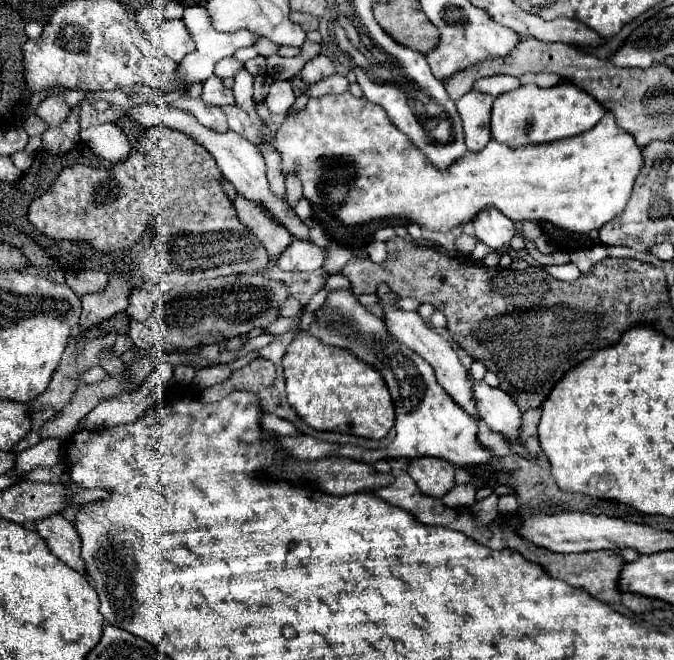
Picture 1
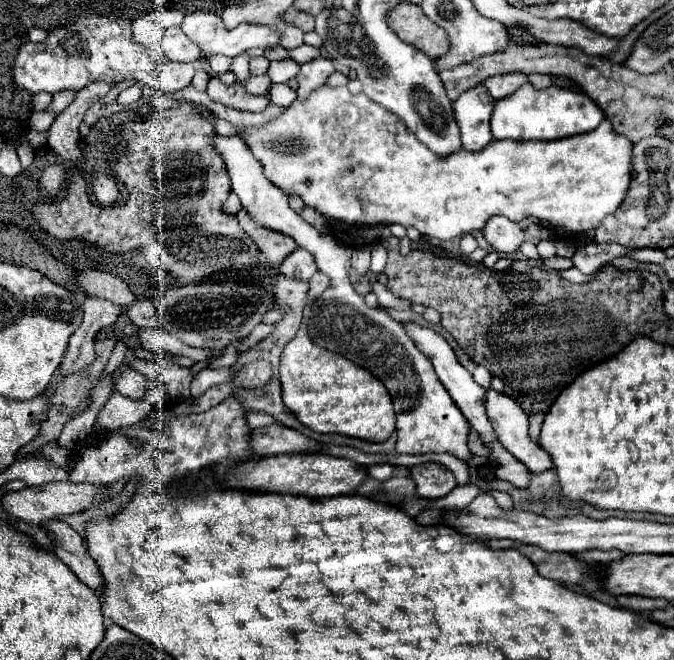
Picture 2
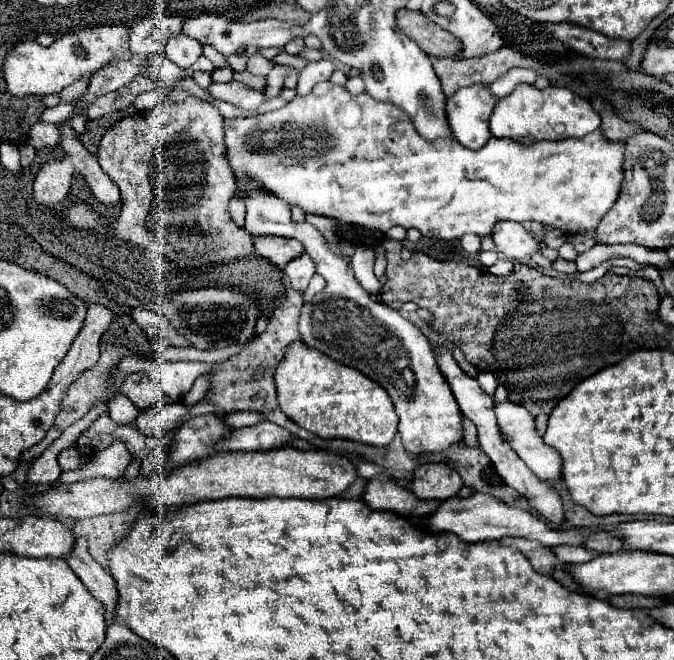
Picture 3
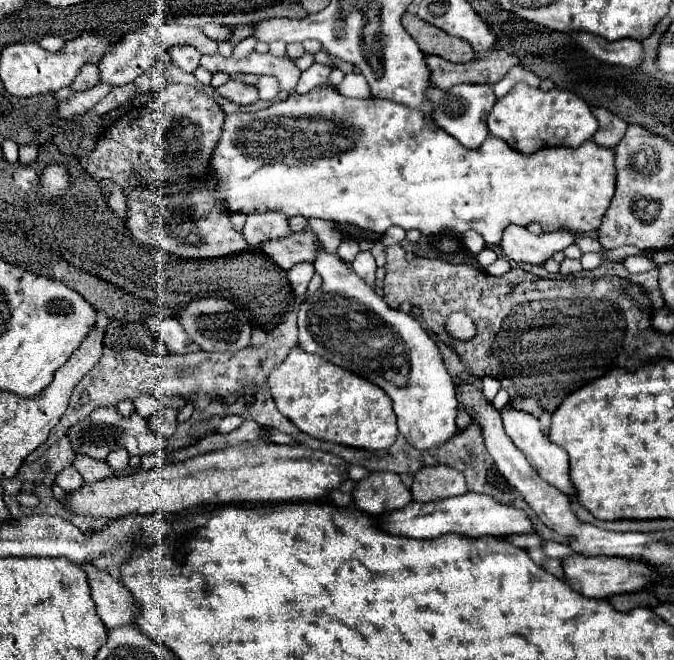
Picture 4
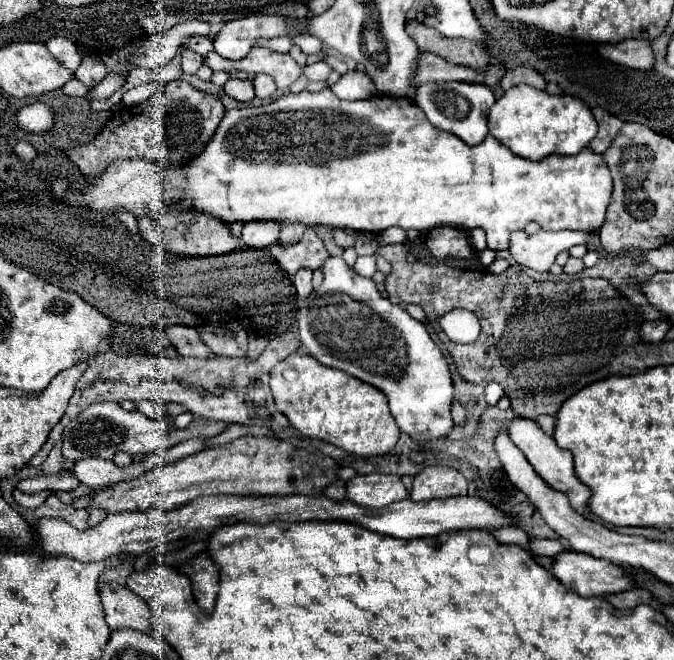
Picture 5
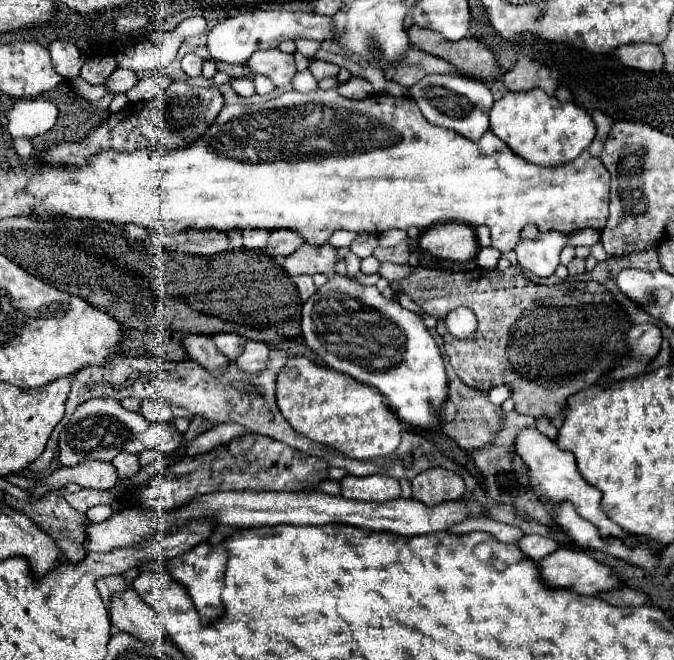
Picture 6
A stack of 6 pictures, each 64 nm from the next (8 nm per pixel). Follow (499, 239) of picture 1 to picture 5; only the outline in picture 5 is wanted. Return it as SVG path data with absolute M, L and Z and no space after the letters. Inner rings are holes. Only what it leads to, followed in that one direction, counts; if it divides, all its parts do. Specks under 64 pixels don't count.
M540 230L534 236L528 236L526 232L514 232L510 238L510 254L520 266L536 272L548 272L556 262L558 252L570 250L576 244L588 244L588 240L590 232L586 230Z

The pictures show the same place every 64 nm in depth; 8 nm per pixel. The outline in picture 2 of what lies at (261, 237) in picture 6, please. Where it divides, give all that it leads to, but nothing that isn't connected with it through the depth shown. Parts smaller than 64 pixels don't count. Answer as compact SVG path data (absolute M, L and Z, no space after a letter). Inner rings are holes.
M216 138L216 150L224 156L226 168L232 180L232 190L242 200L248 216L254 218L258 226L288 234L296 244L308 250L318 270L330 278L330 286L322 296L312 304L310 318L306 320L308 334L312 342L320 348L336 352L356 366L366 368L374 374L390 392L394 410L396 410L396 450L400 454L428 454L428 452L448 452L460 460L468 460L472 454L468 450L468 420L460 414L460 408L452 402L452 396L444 390L444 384L436 378L434 366L428 356L424 356L416 344L404 336L404 328L394 320L384 308L368 306L364 296L360 296L348 278L350 272L350 254L352 250L332 236L322 236L314 226L300 218L290 206L288 198L264 178L262 164L252 156L242 138ZM372 332L382 332L372 342Z

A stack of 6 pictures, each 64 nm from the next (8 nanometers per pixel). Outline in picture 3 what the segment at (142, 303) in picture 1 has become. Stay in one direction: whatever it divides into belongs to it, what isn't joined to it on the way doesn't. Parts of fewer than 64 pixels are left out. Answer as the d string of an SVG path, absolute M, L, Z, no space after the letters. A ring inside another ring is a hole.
M136 308L136 310L132 312L132 318L140 324L140 328L142 328L146 334L150 334L150 336L154 336L154 338L162 338L164 342L168 342L168 344L174 346L174 348L188 348L188 346L190 346L190 342L188 342L182 334L178 334L178 332L174 330L174 326L168 322L166 316L160 316L160 314L152 312L152 310Z

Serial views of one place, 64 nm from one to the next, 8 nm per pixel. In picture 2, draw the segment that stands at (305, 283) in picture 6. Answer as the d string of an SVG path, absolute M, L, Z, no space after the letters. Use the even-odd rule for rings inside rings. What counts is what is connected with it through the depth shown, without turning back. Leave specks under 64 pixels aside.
M304 248L294 250L282 264L280 264L280 272L284 276L292 276L292 278L300 278L300 280L310 280L312 274L316 272L316 262L312 258L312 254L308 254Z

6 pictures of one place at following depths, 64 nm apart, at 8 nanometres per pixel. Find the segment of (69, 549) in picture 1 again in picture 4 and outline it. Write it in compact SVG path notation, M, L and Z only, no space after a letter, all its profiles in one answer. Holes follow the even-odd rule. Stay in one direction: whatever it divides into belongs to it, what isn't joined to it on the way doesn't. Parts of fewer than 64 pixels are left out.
M82 564L90 578L92 598L98 606L98 616L106 628L118 628L122 624L134 624L138 618L138 604L132 594L110 574L98 570L94 564Z

